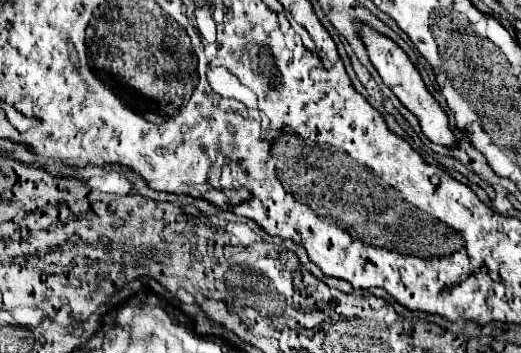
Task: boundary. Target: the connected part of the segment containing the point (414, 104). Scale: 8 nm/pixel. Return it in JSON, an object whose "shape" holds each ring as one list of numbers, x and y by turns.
{"shape":[[365,27,363,33,363,41,365,41,365,47,367,47,367,53,371,57,371,63,377,67,383,83,395,93,395,97,419,119,421,123,421,129,423,133,437,145,445,145,445,147,453,147,453,143,457,143,455,139,455,133,451,131,449,127,449,117,447,113,439,107,439,103,435,101,435,97,427,91,419,71,415,69,415,65,409,61,409,57,397,47,397,43,393,43,391,39,385,39,383,35,379,35,377,31]]}

